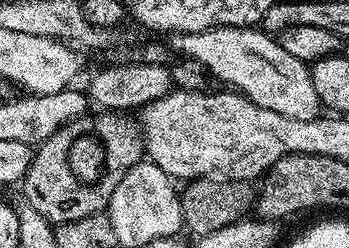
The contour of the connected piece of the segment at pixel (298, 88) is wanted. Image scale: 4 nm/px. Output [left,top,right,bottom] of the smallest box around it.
[171,27,323,121]

